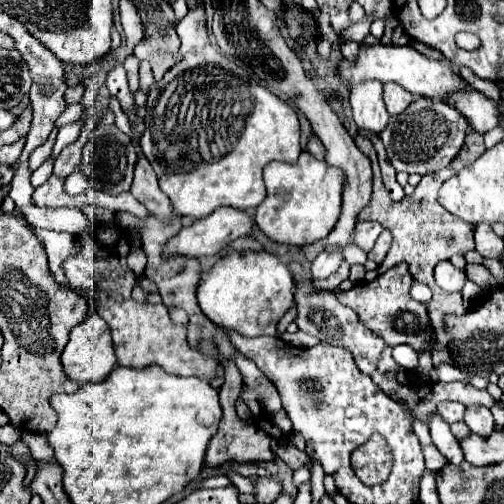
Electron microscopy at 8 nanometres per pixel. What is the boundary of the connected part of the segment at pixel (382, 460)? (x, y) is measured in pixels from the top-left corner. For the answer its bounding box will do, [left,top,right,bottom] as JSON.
[353,434,391,486]

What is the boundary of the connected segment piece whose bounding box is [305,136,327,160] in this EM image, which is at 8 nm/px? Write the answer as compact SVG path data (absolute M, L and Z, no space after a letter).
M313 136L313 138L309 138L309 144L307 144L307 148L305 148L309 154L313 154L315 158L319 158L319 160L323 160L325 158L325 146L321 144L321 140L317 138L317 136Z

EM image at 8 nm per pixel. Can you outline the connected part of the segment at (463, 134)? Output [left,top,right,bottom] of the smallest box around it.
[379,98,471,176]

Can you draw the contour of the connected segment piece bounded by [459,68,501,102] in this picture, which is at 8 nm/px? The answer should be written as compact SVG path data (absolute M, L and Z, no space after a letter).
M459 68L459 70L461 70L461 76L469 82L469 86L473 90L481 92L483 96L487 96L493 102L499 102L501 100L501 88L497 86L497 82L487 82L487 80L475 78L475 74L471 74L471 70L467 70L467 68Z

